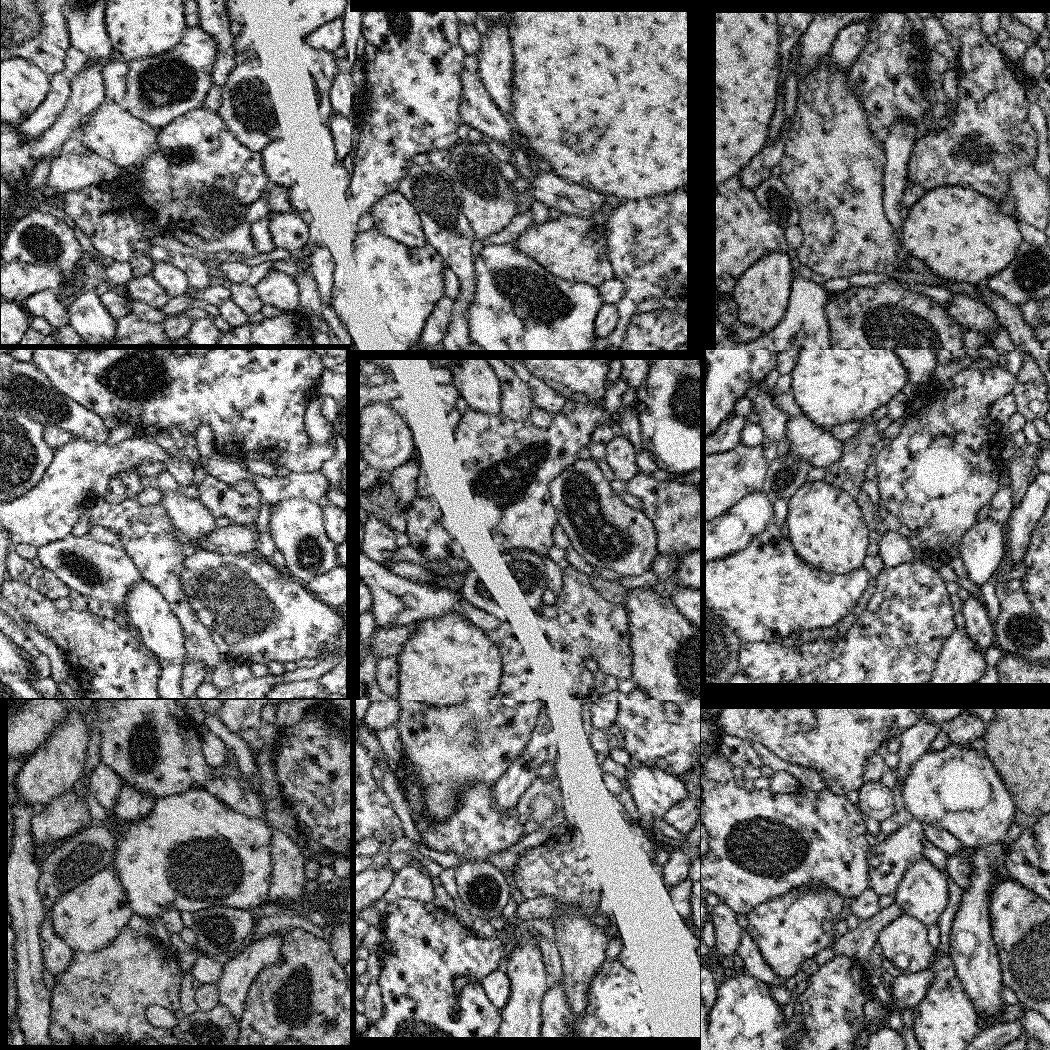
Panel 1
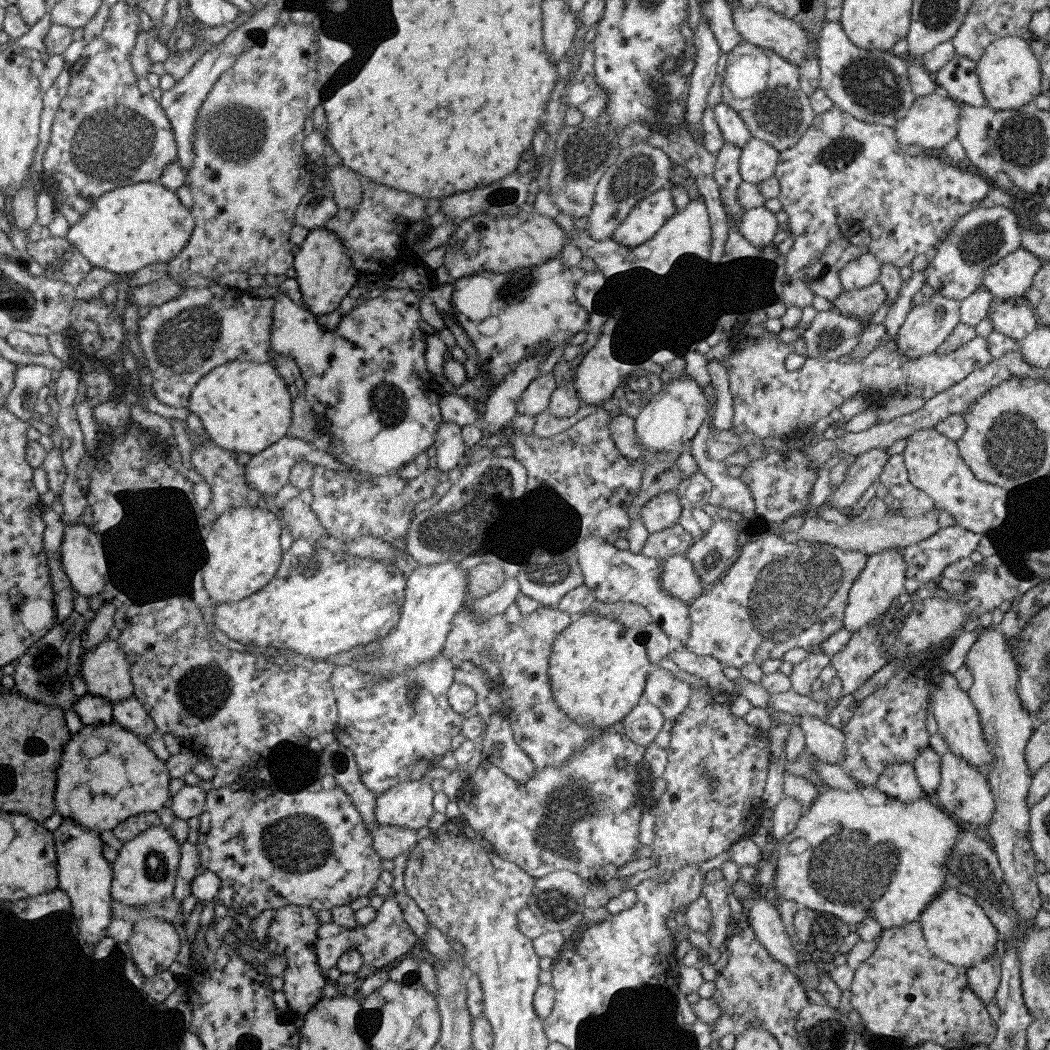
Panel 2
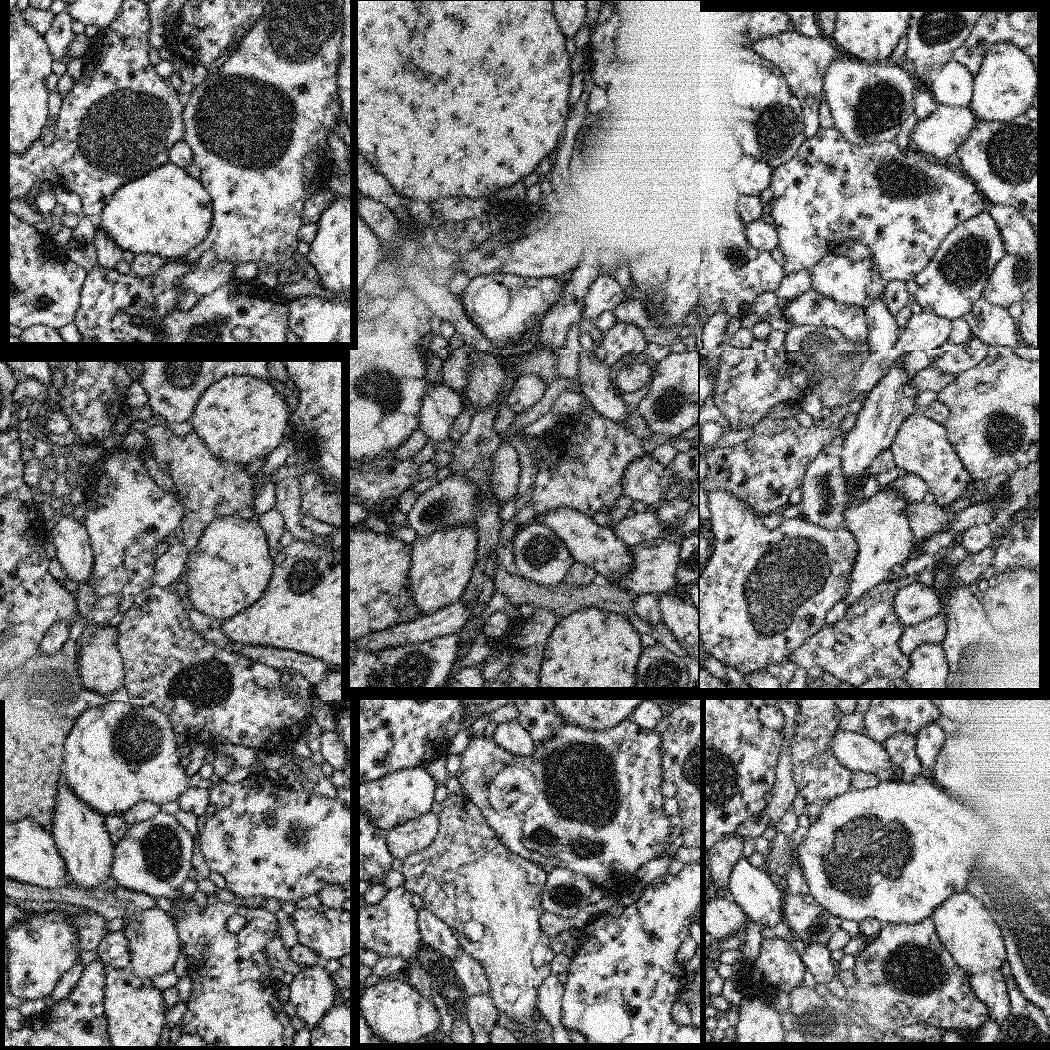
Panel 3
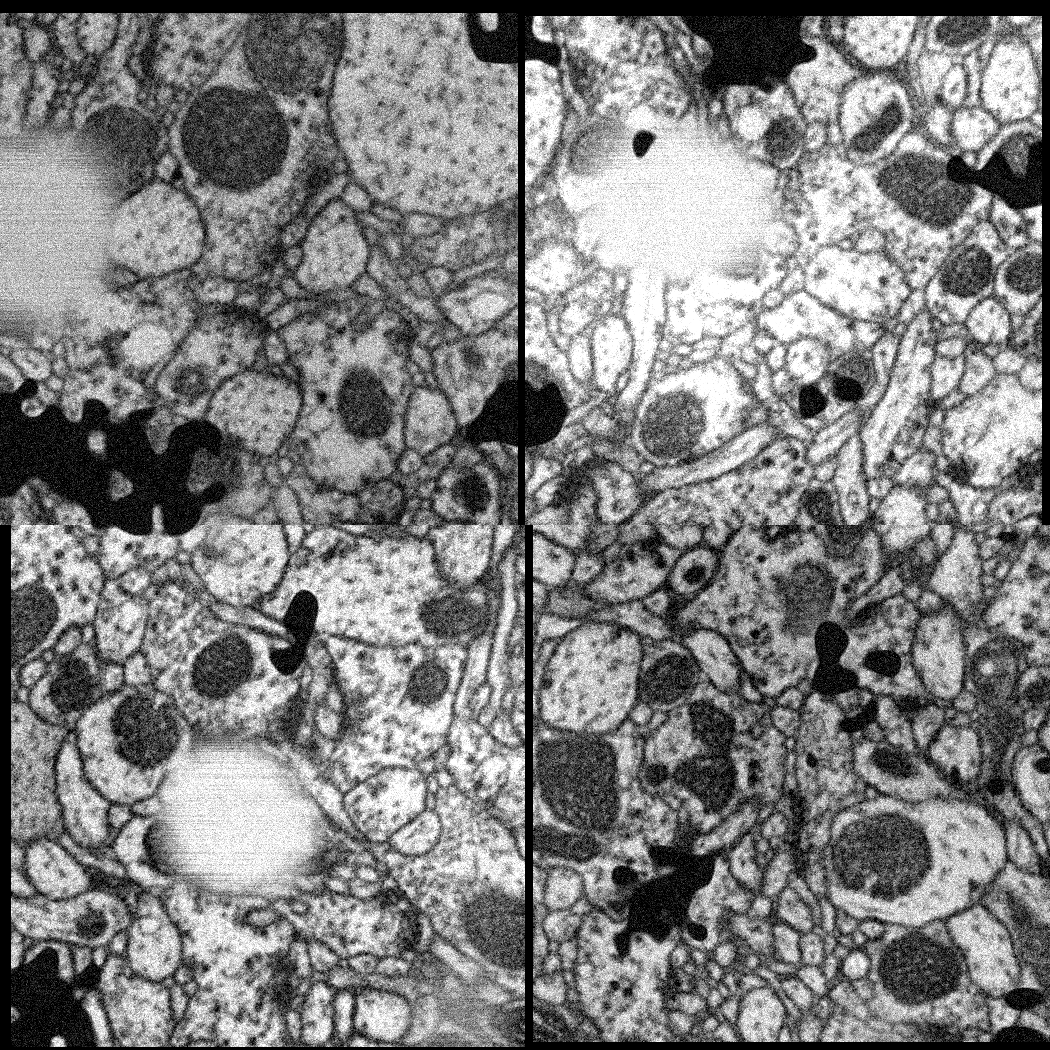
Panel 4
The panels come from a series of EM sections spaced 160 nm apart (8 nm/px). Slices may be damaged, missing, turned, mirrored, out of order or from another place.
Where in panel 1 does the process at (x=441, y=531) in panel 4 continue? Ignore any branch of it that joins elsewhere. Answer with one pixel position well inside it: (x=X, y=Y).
(x=689, y=674)

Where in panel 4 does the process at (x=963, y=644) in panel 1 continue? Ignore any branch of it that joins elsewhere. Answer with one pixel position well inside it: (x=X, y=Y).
(x=122, y=623)

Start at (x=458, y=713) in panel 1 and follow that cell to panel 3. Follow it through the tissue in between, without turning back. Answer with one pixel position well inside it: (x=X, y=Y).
(x=536, y=714)

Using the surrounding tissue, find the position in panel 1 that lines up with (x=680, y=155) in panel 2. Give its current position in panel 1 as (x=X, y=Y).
(x=367, y=161)

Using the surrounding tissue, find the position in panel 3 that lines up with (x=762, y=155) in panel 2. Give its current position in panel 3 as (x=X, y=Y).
(x=749, y=167)

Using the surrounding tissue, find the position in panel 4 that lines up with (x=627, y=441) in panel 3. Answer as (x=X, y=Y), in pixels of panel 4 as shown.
(x=620, y=470)

